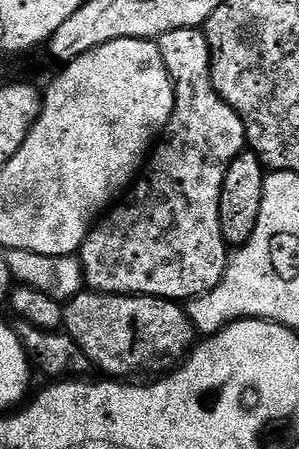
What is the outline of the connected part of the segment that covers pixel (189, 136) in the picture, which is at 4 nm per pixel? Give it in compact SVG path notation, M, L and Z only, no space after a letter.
M181 28L165 32L157 41L167 74L175 86L175 107L165 136L152 149L145 169L122 201L92 226L77 257L83 266L84 283L100 294L194 300L217 288L227 271L229 247L223 239L219 215L221 184L229 164L247 146L247 133L237 112L213 88L211 49L206 33L199 28Z

